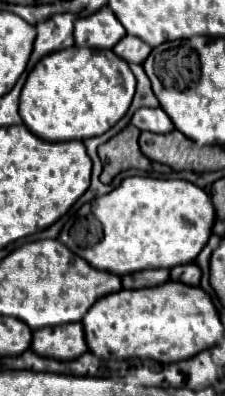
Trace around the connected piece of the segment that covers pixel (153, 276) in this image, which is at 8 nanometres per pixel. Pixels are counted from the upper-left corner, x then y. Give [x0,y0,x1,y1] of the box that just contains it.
[131,270,169,286]

